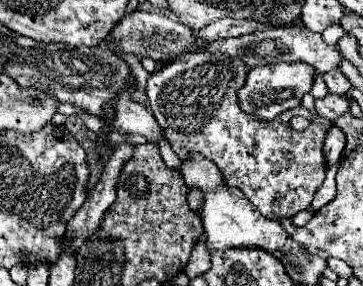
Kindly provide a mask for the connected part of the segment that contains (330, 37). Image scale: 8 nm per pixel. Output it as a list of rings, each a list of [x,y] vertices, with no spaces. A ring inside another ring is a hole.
[[[339,23],[333,25],[333,27],[329,27],[329,29],[325,29],[325,31],[321,33],[321,37],[323,37],[323,41],[325,41],[327,45],[337,45],[337,41],[339,41],[343,35],[345,35],[345,31],[341,29]]]

